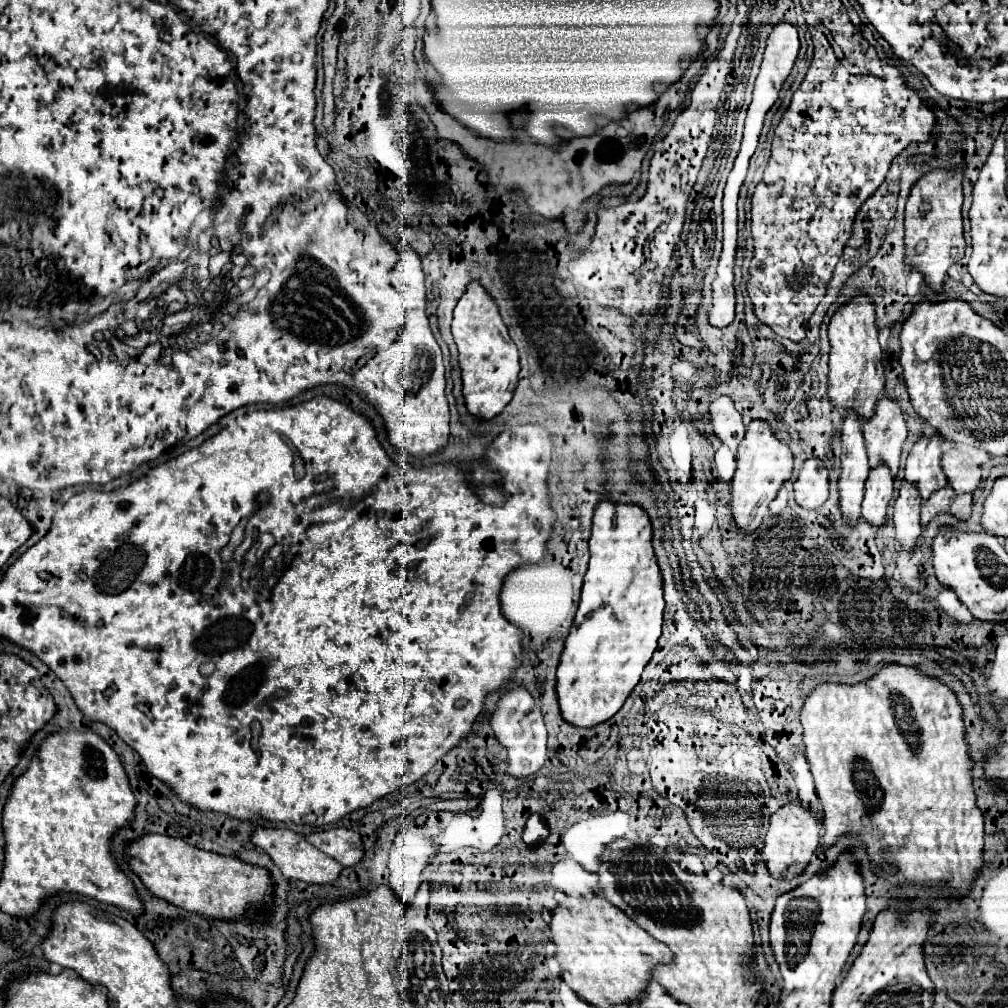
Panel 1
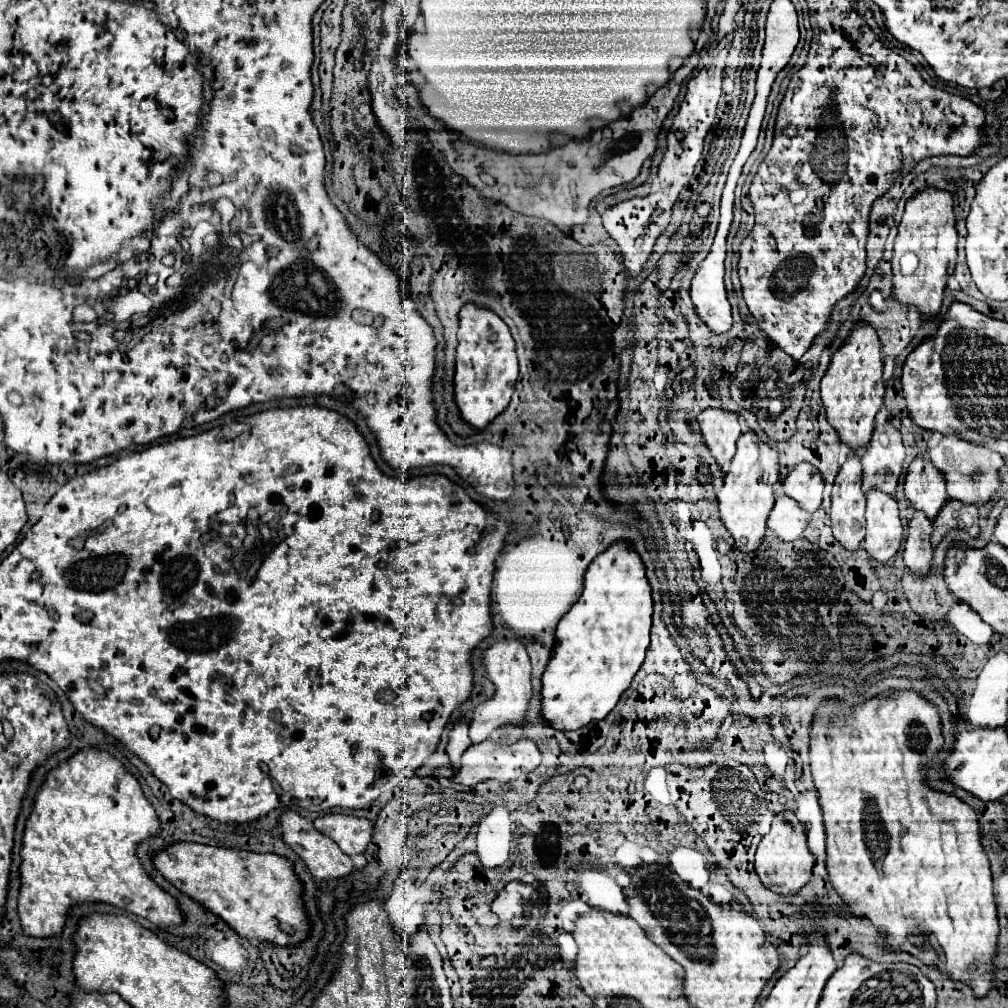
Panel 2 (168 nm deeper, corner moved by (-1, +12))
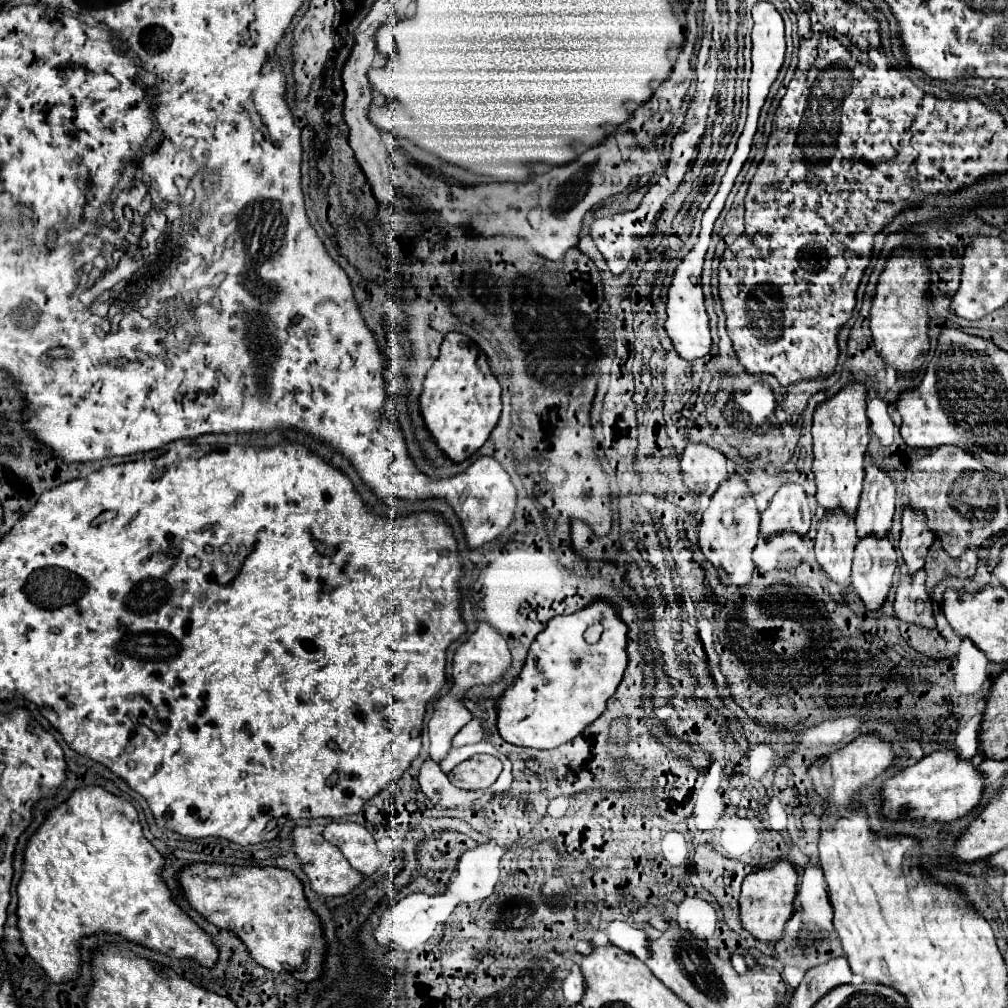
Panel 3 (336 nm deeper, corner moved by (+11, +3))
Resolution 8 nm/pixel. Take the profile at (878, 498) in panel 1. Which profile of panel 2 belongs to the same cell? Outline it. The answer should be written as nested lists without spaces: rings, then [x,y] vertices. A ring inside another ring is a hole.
[[[871,488],[867,492],[867,534],[863,548],[877,562],[889,562],[901,546],[903,524],[899,518],[899,508],[893,496]]]

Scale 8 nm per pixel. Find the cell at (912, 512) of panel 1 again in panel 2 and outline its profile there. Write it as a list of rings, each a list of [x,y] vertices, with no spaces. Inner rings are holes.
[[[911,508],[913,516],[907,522],[907,538],[905,538],[905,550],[903,560],[905,566],[911,568],[911,572],[925,572],[931,564],[933,548],[929,542],[931,536],[931,522],[925,516],[925,512]]]

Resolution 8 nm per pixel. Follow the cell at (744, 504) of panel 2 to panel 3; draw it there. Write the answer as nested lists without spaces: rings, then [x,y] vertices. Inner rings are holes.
[[[731,475],[725,485],[711,497],[711,505],[703,513],[703,521],[699,525],[697,533],[697,547],[705,553],[705,559],[715,567],[723,569],[727,575],[721,577],[721,585],[725,587],[747,587],[753,577],[753,561],[751,551],[757,545],[759,537],[759,511],[755,507],[753,495],[749,495],[749,489],[745,481],[741,481],[741,475]]]

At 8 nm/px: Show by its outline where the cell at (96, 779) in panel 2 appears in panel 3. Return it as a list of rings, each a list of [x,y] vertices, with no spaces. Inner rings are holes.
[[[83,787],[59,805],[59,809],[53,809],[39,831],[29,839],[23,877],[17,887],[19,931],[29,955],[45,969],[53,983],[67,983],[81,973],[79,941],[99,933],[115,933],[173,959],[191,959],[201,967],[215,967],[219,949],[213,937],[171,899],[171,891],[161,877],[165,859],[145,839],[141,829],[137,809],[131,803],[107,793],[103,787]]]

